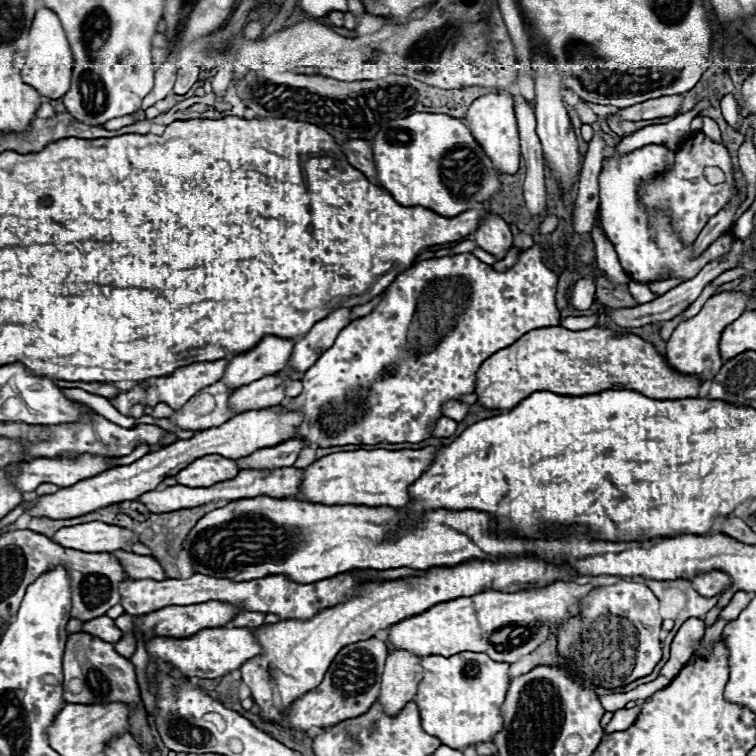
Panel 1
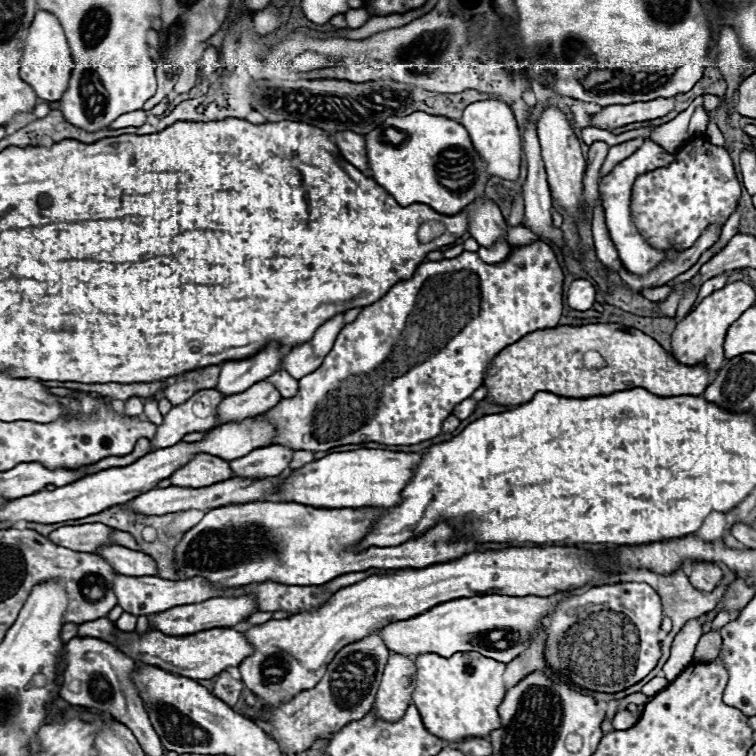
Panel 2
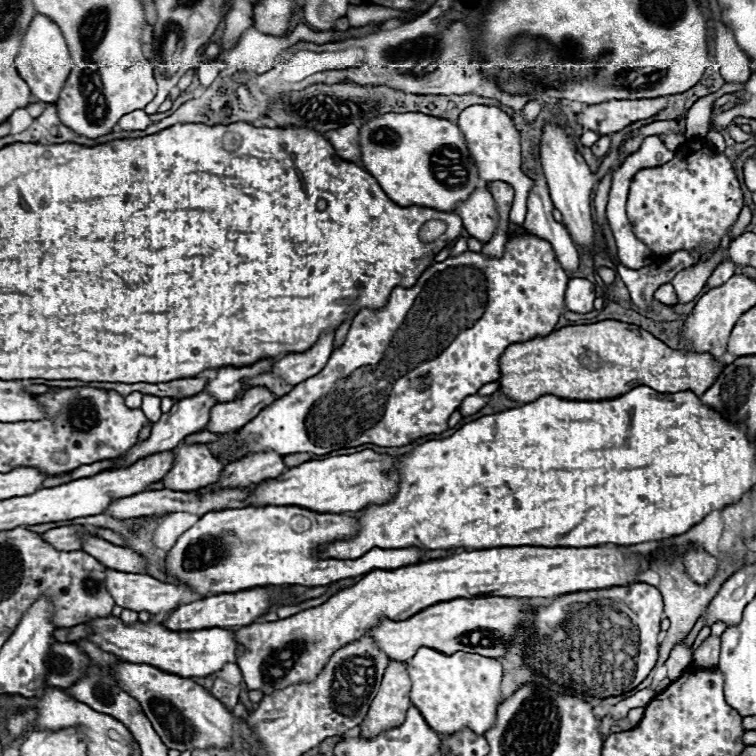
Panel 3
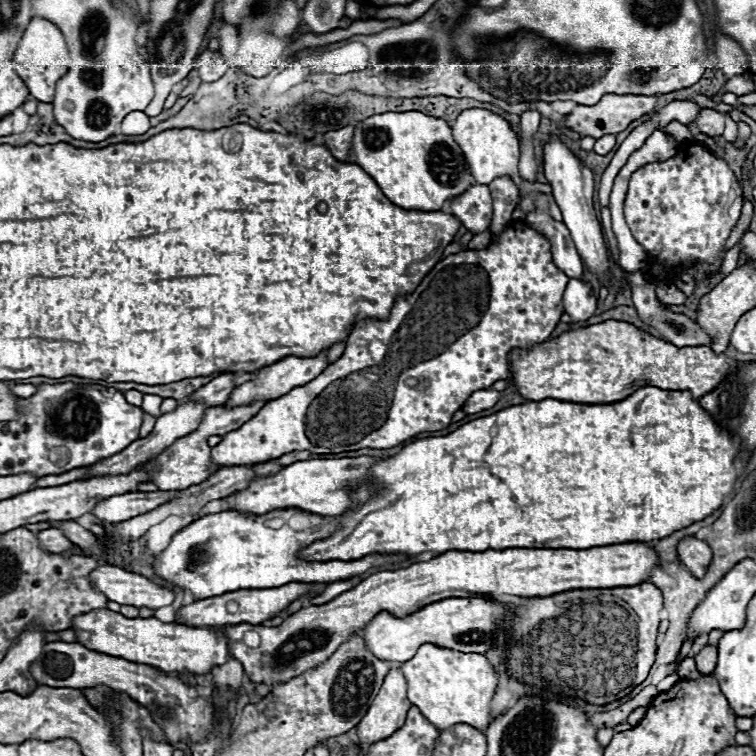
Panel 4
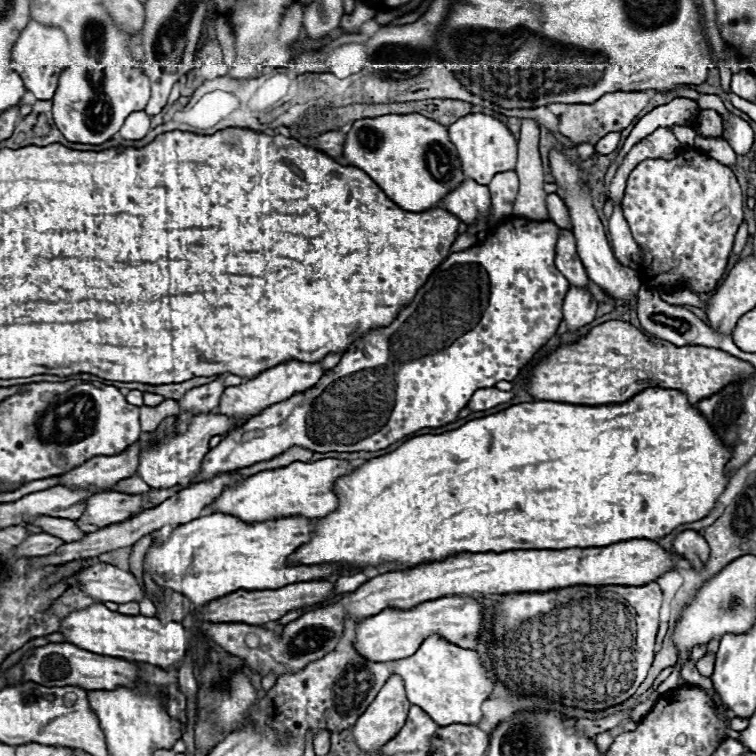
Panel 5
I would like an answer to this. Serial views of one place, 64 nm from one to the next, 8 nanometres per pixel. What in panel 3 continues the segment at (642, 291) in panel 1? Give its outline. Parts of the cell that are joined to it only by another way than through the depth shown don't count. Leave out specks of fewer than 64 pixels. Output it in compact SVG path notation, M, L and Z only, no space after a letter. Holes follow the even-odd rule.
M670 282L662 284L656 292L654 292L654 300L660 300L662 304L678 304L678 296L674 292L674 286Z

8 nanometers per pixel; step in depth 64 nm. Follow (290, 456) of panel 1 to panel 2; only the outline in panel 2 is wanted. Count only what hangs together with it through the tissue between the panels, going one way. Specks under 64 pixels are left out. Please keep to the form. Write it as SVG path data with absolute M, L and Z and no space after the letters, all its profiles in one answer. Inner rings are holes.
M264 446L230 462L232 478L270 478L288 468L294 450L284 446Z

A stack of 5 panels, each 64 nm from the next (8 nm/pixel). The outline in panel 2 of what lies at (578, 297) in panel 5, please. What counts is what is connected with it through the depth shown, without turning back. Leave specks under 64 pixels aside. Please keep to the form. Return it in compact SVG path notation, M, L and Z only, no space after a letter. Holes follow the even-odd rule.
M574 280L570 284L570 288L568 288L566 302L568 302L570 308L586 312L586 310L592 308L594 296L596 296L596 290L594 290L592 282L588 282L588 280Z

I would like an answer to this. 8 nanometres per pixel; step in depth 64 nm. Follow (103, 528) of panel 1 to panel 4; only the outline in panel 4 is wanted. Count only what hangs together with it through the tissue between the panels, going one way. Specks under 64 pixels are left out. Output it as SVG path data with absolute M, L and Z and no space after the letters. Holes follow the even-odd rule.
M52 528L38 532L36 538L40 548L52 554L60 554L60 550L68 550L68 546L74 546L72 542L68 542L68 538L64 538L64 534L60 534L60 530L52 530Z

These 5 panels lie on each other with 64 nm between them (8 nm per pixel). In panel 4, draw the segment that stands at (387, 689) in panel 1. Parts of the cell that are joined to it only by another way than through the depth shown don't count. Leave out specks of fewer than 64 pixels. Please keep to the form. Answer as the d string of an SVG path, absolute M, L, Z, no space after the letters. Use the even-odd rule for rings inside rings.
M394 668L388 672L366 716L356 724L360 744L370 746L392 736L398 728L404 726L410 706L412 704L406 698L406 678L398 668Z

